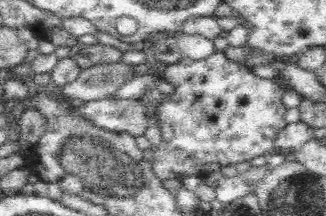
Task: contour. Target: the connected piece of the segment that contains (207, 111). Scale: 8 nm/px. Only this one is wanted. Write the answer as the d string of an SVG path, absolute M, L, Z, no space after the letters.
M213 52L209 57L201 58L199 61L195 61L191 58L183 57L181 61L178 61L176 64L168 65L164 72L162 73L163 78L171 83L175 87L174 93L169 94L163 97L161 105L155 109L155 115L159 118L159 130L162 134L162 142L159 146L153 148L153 158L151 160L152 170L156 173L156 177L161 181L165 179L176 179L181 182L186 177L198 176L203 178L214 171L220 171L223 166L236 166L242 161L251 161L259 156L269 156L275 152L274 142L277 136L277 133L286 127L286 122L284 121L284 116L288 110L285 105L282 103L282 92L281 83L275 83L275 78L266 79L261 78L255 73L249 71L249 67L246 65L239 65L239 63L233 63L225 57L224 52Z

